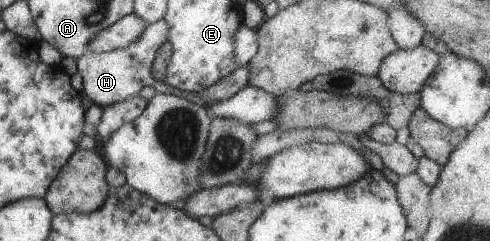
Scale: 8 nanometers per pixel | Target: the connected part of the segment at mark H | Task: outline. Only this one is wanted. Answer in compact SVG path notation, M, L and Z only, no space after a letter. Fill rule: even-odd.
M160 19L157 23L149 24L138 37L125 49L116 49L103 53L86 53L76 59L77 72L83 80L81 92L86 94L92 102L107 107L130 97L140 94L144 86L154 86L155 78L152 74L152 63L158 49L169 42L169 24Z

